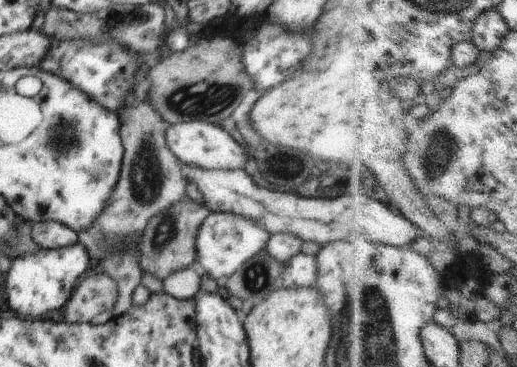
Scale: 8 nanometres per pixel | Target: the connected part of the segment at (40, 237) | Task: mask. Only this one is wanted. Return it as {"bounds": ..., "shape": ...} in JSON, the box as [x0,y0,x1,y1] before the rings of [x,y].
{"bounds":[33,222,79,250],"shape":[[[33,222],[34,241],[40,248],[55,250],[70,247],[79,241],[77,231],[58,222]]]}

